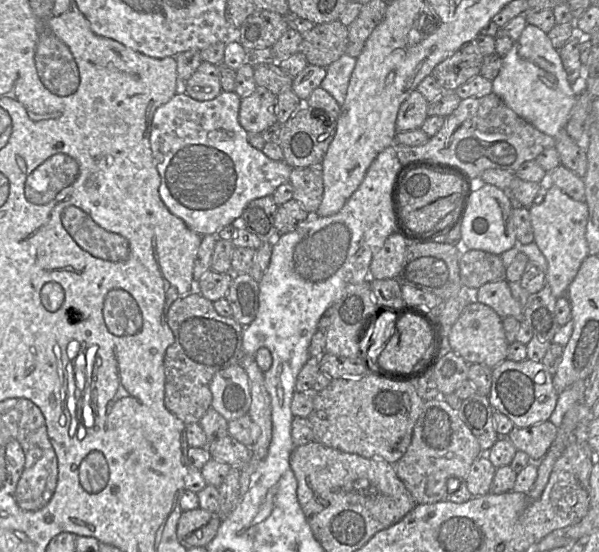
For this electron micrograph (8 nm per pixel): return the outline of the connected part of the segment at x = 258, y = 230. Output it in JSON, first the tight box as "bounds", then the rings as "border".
{"bounds":[241,195,280,243],"border":[[[272,195],[257,198],[249,202],[241,217],[244,229],[256,235],[263,243],[273,242],[280,235],[274,225],[278,205]]]}

